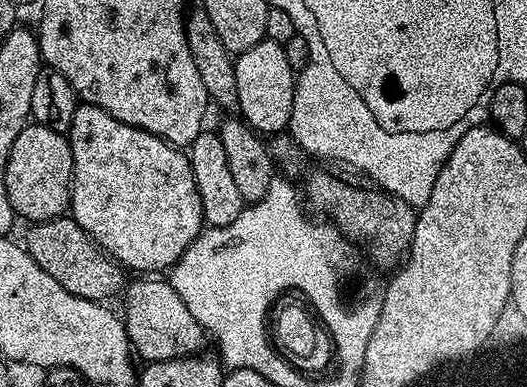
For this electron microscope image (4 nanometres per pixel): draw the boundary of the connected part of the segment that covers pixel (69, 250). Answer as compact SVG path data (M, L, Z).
M72 217L48 219L45 223L30 226L28 229L27 250L30 257L35 265L39 265L39 269L43 269L43 273L55 277L55 281L59 281L59 285L63 285L67 293L98 301L109 301L112 295L122 294L127 278L125 279L126 272L121 264L105 254L103 248Z

